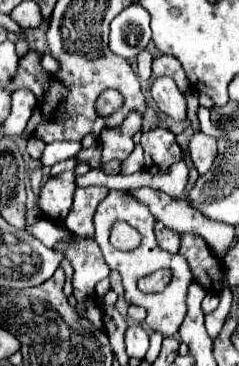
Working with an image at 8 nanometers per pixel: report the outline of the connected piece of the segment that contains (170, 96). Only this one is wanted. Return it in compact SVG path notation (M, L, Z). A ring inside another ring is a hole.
M160 77L154 81L152 89L150 89L158 109L168 115L170 119L174 119L176 123L186 121L186 99L184 93L176 87L176 83L170 77Z

